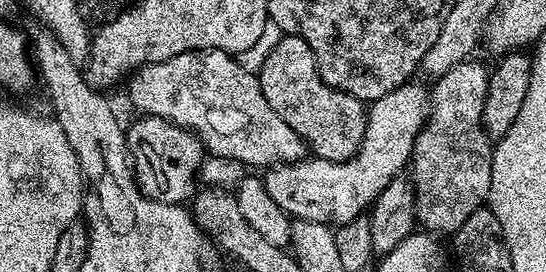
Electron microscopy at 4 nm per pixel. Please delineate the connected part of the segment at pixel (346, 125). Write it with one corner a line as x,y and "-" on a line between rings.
283,34
281,39
269,48
269,55
258,72
258,78
266,101
270,101
270,109
274,109
274,113
278,113
278,117
282,117
282,121
286,121
286,125
290,125
290,129
294,129
294,133
304,139
307,150
315,158
331,163
345,163
359,151
368,124
365,104
353,95
334,89
326,85
326,81
322,81
314,53
302,36

